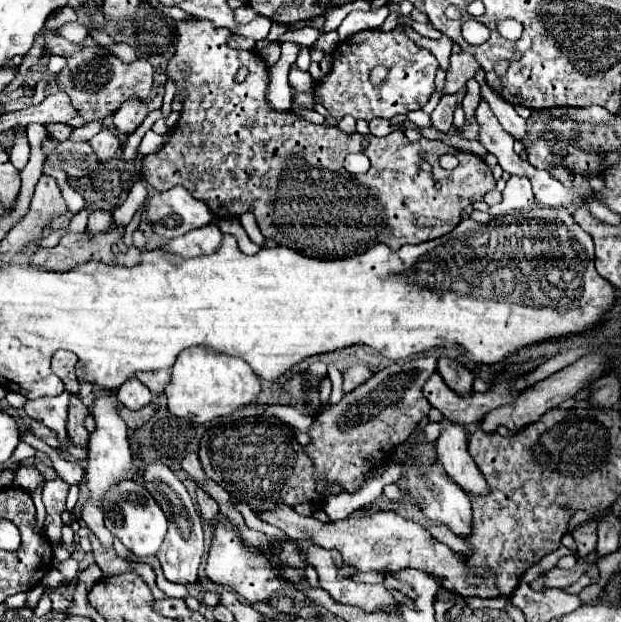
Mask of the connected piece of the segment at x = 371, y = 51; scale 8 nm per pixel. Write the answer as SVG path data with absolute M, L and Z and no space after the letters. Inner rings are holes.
M400 25L390 33L382 33L378 29L360 31L336 45L332 53L332 69L322 79L320 87L316 83L314 99L322 101L328 113L338 121L344 115L352 115L354 119L366 119L366 121L374 117L392 119L398 113L408 113L414 109L422 109L426 105L426 101L434 93L436 71L438 71L436 57L430 51L416 47L400 31ZM376 65L386 65L390 69L388 77L378 89L372 87L368 79L370 71Z

